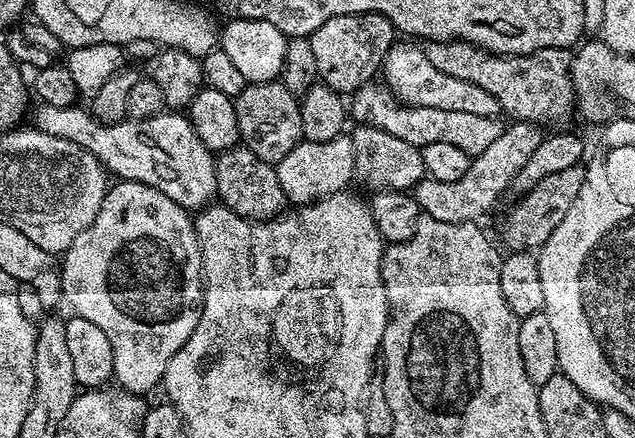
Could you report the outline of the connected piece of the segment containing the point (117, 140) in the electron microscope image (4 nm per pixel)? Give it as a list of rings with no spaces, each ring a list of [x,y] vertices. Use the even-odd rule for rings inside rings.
[[[76,104],[71,107],[55,108],[47,105],[36,105],[34,107],[33,118],[35,114],[35,122],[33,122],[34,129],[45,132],[49,136],[61,136],[61,140],[69,140],[72,144],[77,144],[81,148],[85,148],[93,156],[97,156],[97,160],[103,165],[104,170],[108,175],[114,176],[116,179],[124,182],[140,182],[141,184],[149,184],[149,188],[157,188],[161,192],[165,192],[165,196],[169,196],[169,200],[173,200],[179,206],[184,206],[189,212],[198,212],[208,205],[216,197],[215,189],[217,188],[217,172],[215,171],[215,158],[212,151],[205,148],[205,144],[201,144],[201,140],[197,136],[197,132],[191,126],[190,117],[184,116],[179,112],[164,112],[157,116],[149,116],[148,118],[133,118],[121,122],[99,122],[91,117],[90,109],[81,108],[82,105]]]

